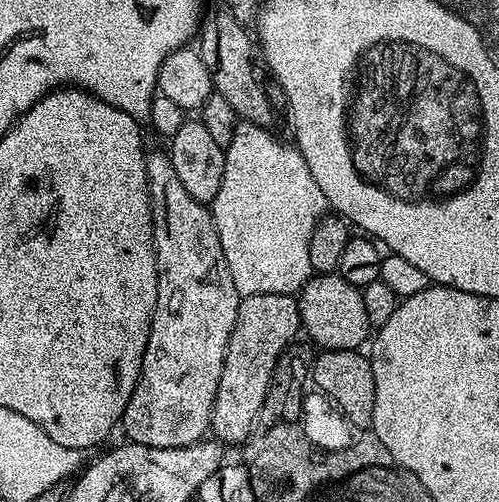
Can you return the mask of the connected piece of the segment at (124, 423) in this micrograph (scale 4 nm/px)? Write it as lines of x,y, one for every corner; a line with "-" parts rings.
151,152
147,156
146,182
154,220
154,254
158,256
158,298
154,314
150,316
150,334
138,382
122,412
120,429
126,432
125,440
135,445
186,449
199,444
211,428
222,364
228,339
236,327
240,298
220,247
220,235
216,235
213,212
188,195
165,152

